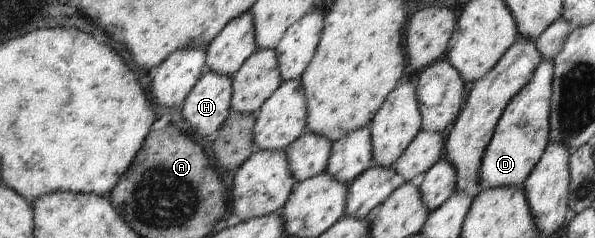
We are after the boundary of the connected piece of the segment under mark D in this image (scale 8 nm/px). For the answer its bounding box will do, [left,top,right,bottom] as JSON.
[479,59,553,189]

